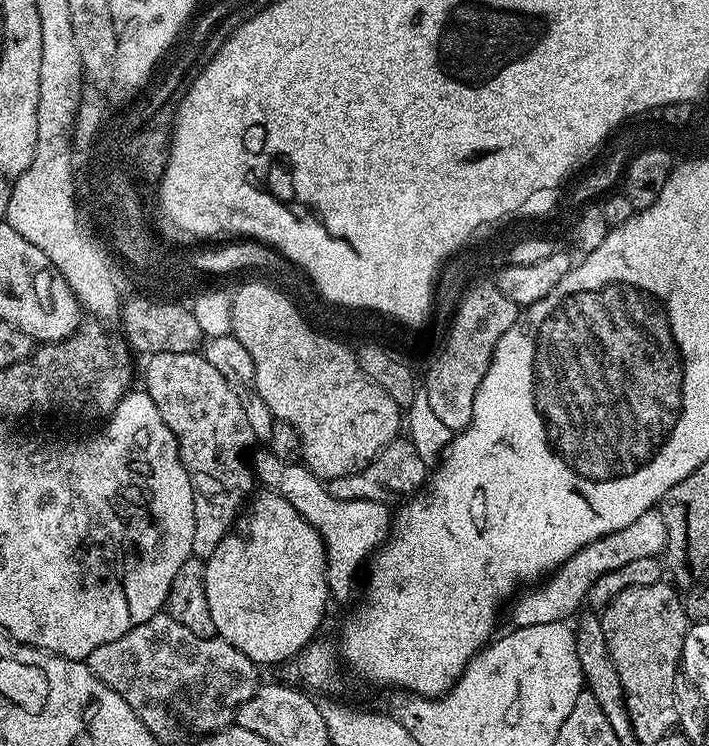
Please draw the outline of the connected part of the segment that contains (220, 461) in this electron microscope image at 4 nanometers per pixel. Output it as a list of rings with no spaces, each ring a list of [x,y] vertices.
[[[199,351],[159,352],[158,354],[147,357],[146,363],[148,363],[148,365],[144,368],[145,385],[143,384],[143,387],[146,389],[148,397],[154,402],[154,406],[158,406],[158,414],[162,414],[162,422],[166,422],[166,426],[170,426],[170,430],[178,442],[178,450],[180,451],[182,462],[184,463],[186,478],[190,482],[190,494],[194,498],[194,538],[192,539],[192,555],[215,558],[220,555],[242,509],[245,507],[246,499],[244,500],[244,495],[247,494],[248,487],[251,486],[252,479],[254,479],[251,463],[249,463],[246,457],[253,447],[251,444],[254,444],[256,435],[254,434],[254,430],[250,430],[250,422],[246,422],[246,410],[242,410],[242,402],[238,398],[236,391],[230,386],[228,377],[218,374],[218,370],[214,370],[214,366],[210,366],[210,362]]]

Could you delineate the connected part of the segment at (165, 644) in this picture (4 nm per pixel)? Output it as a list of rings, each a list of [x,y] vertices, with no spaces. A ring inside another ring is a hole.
[[[164,610],[135,625],[124,636],[98,646],[86,660],[97,676],[126,694],[141,714],[157,726],[215,725],[227,717],[227,712],[229,715],[233,701],[254,684],[254,662],[238,642],[223,634],[194,634],[190,626]]]

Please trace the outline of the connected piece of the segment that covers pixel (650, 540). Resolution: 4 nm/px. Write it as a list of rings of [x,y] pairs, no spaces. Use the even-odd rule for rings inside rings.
[[[657,510],[646,514],[640,522],[606,538],[602,542],[587,548],[572,564],[564,571],[563,575],[552,584],[550,590],[543,593],[544,612],[548,618],[572,618],[575,612],[587,605],[590,598],[590,590],[598,586],[606,574],[614,574],[614,570],[622,570],[622,566],[627,566],[630,562],[638,558],[654,558],[660,560],[664,555],[669,555],[672,543],[669,534],[669,526],[664,518],[663,511]]]

